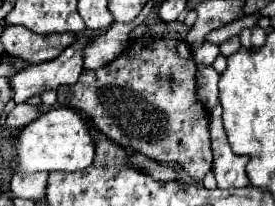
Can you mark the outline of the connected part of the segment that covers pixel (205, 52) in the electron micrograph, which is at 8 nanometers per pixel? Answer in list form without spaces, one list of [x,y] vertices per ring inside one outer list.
[[[204,43],[204,45],[200,45],[198,49],[194,49],[192,53],[194,53],[194,61],[196,61],[198,65],[212,65],[212,61],[216,59],[216,55],[218,55],[220,51],[218,51],[216,45]]]

